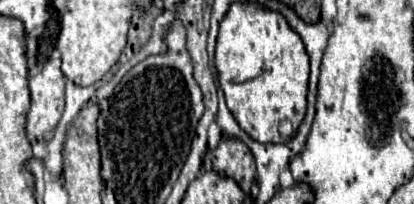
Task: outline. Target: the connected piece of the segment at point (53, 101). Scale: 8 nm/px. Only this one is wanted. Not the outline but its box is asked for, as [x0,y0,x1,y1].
[26,57,66,143]

